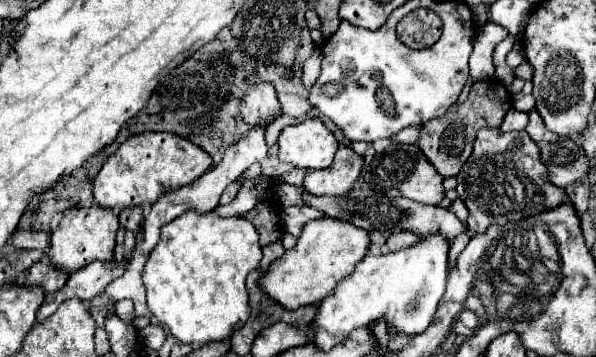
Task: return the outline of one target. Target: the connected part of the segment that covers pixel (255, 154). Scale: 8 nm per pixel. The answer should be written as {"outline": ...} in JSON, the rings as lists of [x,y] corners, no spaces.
{"outline":[[[253,128],[243,140],[239,140],[239,142],[233,144],[233,146],[229,146],[229,150],[225,152],[225,156],[223,156],[223,160],[221,160],[219,166],[215,166],[215,168],[211,168],[209,172],[205,172],[197,182],[193,182],[193,184],[189,184],[189,186],[183,186],[183,188],[177,188],[177,190],[173,190],[173,192],[169,192],[169,194],[163,194],[163,196],[153,204],[153,208],[149,210],[149,214],[145,216],[145,222],[143,222],[141,252],[143,252],[145,256],[149,256],[151,250],[157,246],[157,242],[159,242],[159,238],[161,238],[161,228],[163,228],[165,224],[169,224],[171,220],[175,220],[177,216],[181,216],[181,214],[185,214],[185,212],[189,212],[189,210],[193,210],[193,212],[197,212],[197,214],[207,214],[207,212],[211,212],[211,210],[219,204],[219,198],[221,198],[223,190],[225,190],[231,182],[235,182],[251,164],[261,162],[261,160],[267,156],[267,146],[265,146],[263,132],[265,132],[263,128]]]}

